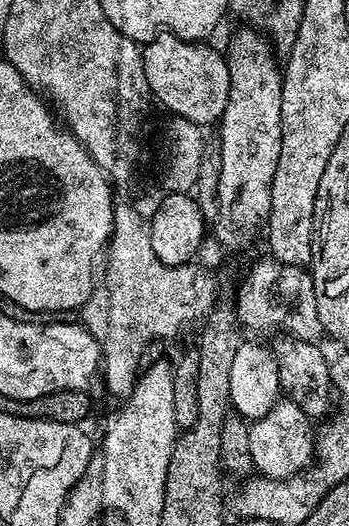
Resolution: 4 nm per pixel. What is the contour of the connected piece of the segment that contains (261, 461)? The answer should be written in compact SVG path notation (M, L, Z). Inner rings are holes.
M280 399L264 417L258 417L249 426L249 455L254 468L262 476L286 481L312 464L315 456L313 421L305 415L305 411L301 411L301 407L297 407L297 403Z

